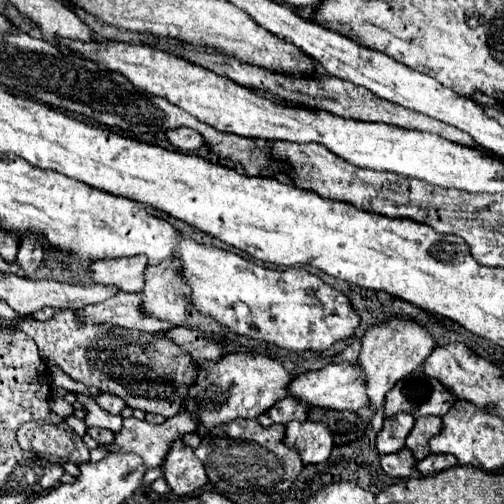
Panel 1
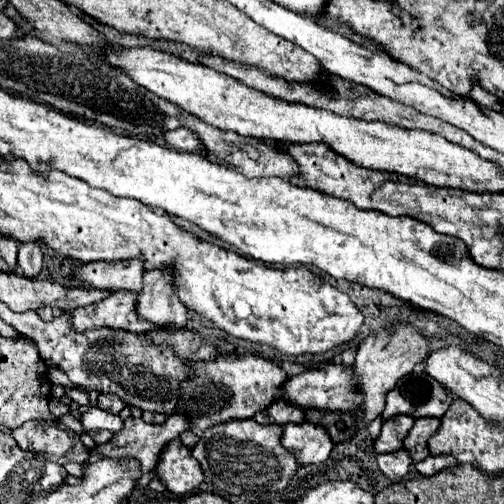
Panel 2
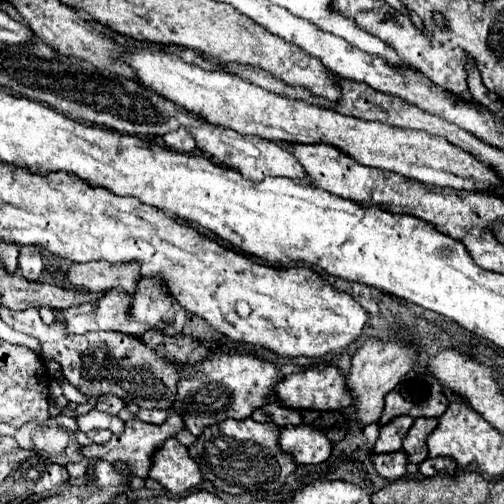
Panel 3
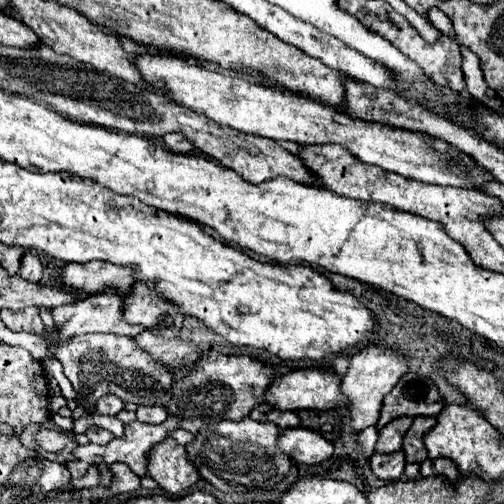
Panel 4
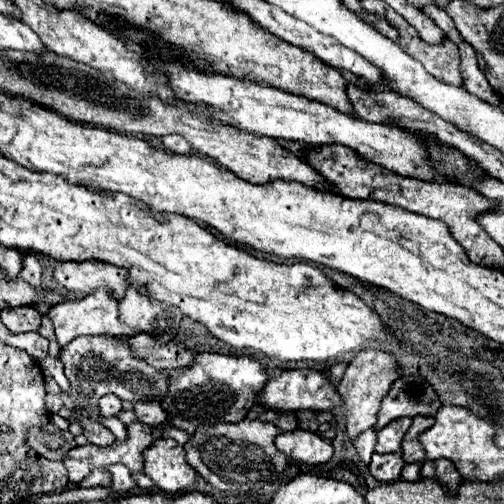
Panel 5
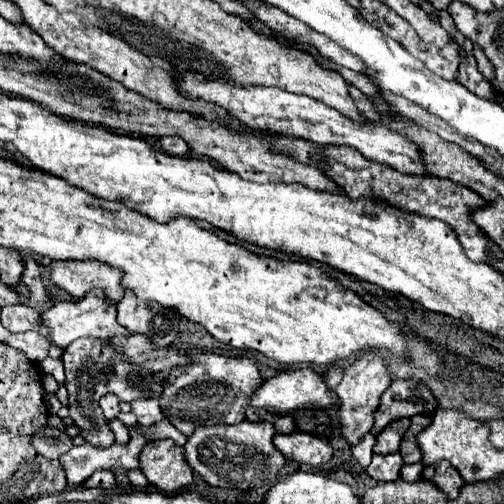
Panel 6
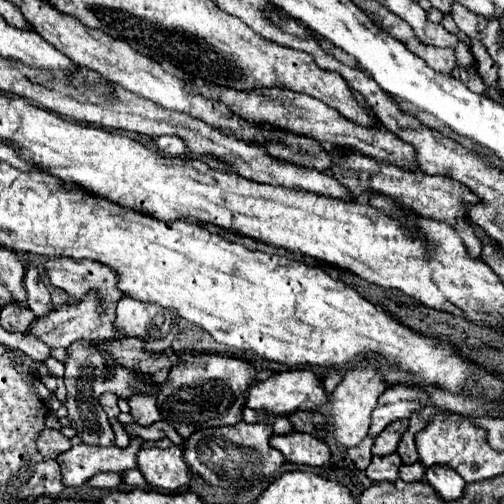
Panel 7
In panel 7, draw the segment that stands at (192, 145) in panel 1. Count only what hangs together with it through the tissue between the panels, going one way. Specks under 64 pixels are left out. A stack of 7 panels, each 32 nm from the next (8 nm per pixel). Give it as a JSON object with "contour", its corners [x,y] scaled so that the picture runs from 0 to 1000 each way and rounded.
{"contour":[[[321,270],[310,278],[310,290],[313,290],[313,302],[333,306],[333,310],[365,310],[369,306],[369,286],[349,270]]]}

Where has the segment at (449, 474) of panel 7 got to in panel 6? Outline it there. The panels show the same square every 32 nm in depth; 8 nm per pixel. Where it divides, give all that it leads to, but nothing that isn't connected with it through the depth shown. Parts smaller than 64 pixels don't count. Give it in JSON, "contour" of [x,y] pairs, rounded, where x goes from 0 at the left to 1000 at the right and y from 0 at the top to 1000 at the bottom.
{"contour":[[[873,913],[865,921],[853,921],[837,933],[837,944],[845,952],[857,952],[889,988],[905,988],[913,980],[913,968],[921,964],[917,944],[889,921],[889,913]]]}

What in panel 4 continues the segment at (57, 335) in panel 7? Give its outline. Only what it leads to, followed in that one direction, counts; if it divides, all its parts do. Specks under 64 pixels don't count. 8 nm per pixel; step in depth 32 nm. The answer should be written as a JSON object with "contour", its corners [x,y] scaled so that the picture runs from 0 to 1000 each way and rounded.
{"contour":[[[210,575],[198,583],[183,583],[179,591],[155,595],[151,603],[131,603],[131,611],[107,611],[103,627],[111,647],[119,651],[123,671],[143,671],[155,663],[175,663],[175,659],[226,659],[226,663],[246,663],[246,667],[262,667],[270,671],[278,659],[286,659],[286,647],[274,643],[254,643],[242,627],[242,603],[246,603],[246,587],[226,579],[226,575]]]}

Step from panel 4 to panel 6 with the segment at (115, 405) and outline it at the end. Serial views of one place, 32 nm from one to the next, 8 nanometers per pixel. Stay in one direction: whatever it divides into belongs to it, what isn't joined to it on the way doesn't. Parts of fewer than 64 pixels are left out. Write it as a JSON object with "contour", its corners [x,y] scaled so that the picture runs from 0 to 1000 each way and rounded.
{"contour":[[[210,782],[198,790],[198,810],[206,813],[210,829],[230,829],[238,817],[238,794],[226,782]]]}

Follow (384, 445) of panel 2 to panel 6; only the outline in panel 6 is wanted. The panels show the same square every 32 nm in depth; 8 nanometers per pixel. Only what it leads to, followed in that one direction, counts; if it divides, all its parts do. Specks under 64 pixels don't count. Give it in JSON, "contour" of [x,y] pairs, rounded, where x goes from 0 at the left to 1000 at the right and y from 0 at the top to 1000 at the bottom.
{"contour":[[[794,829],[794,833],[770,841],[770,845],[750,861],[742,897],[746,897],[746,901],[778,901],[778,897],[790,897],[794,873],[798,873],[802,857],[810,853],[810,845],[813,845],[813,829]]]}

